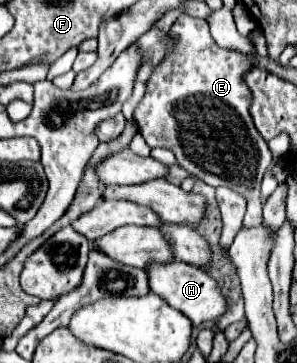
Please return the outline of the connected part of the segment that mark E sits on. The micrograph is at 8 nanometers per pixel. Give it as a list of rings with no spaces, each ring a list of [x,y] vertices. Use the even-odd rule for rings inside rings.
[[[194,17],[177,19],[170,31],[174,37],[178,37],[178,45],[172,53],[168,53],[164,63],[152,73],[152,77],[146,85],[148,91],[134,113],[138,131],[150,147],[170,149],[176,155],[178,165],[190,177],[200,179],[212,187],[224,185],[224,187],[240,193],[248,203],[244,227],[254,227],[258,223],[262,223],[260,183],[262,183],[264,173],[272,165],[272,153],[268,149],[268,143],[262,139],[262,135],[258,135],[258,129],[254,127],[254,121],[250,115],[252,91],[248,89],[244,75],[254,67],[254,63],[252,63],[252,59],[248,59],[246,55],[242,55],[238,51],[218,47],[214,43],[214,39],[210,37],[209,26],[204,19]]]

